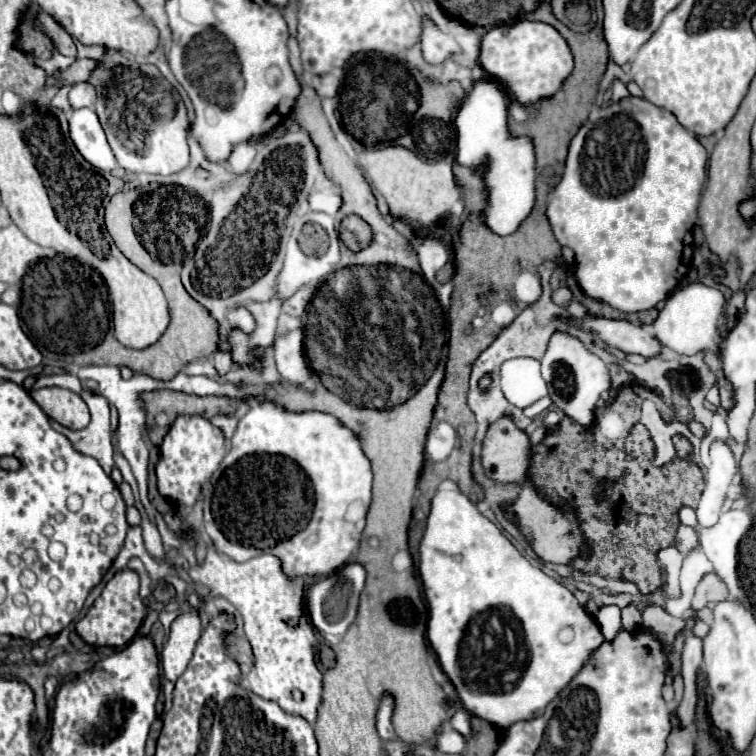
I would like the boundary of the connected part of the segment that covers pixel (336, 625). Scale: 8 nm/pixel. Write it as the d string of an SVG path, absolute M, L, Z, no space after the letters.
M357 563L341 567L337 573L315 581L309 587L307 593L307 609L313 625L319 629L323 635L341 635L345 627L349 627L357 615L357 605L359 605L359 593L363 591L365 585L365 569Z

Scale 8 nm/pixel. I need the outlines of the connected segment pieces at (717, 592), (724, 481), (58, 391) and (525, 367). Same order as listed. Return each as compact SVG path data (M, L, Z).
M707 573L695 591L692 608L695 609L695 611L699 611L699 609L705 607L707 603L715 603L723 601L723 599L729 599L727 585L719 579L719 575Z
M715 441L711 445L711 467L707 473L707 487L695 509L697 529L711 527L719 521L721 505L727 497L727 489L729 489L735 473L737 473L737 465L735 465L731 449L725 443Z
M45 387L31 391L37 405L63 427L85 429L89 425L89 409L79 395L61 387Z
M529 357L509 359L501 365L501 389L509 403L523 409L547 395L547 385L541 377L541 363Z

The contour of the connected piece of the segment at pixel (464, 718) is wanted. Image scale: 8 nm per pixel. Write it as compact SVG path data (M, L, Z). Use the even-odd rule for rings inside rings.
M457 709L453 713L453 717L449 719L449 725L453 729L457 729L463 737L469 737L469 733L471 733L471 721L469 721L469 713L465 709Z

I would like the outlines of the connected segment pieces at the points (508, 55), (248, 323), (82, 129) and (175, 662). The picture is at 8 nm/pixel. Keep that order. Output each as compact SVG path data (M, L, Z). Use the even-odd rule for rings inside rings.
M519 19L513 25L497 25L485 33L479 55L481 67L499 79L507 93L525 107L551 99L573 71L573 53L567 39L549 23Z
M237 307L235 311L229 313L229 325L231 327L239 327L245 333L251 333L255 329L255 321L253 321L251 313L247 309L243 309L243 307Z
M75 109L69 119L69 131L77 151L95 169L101 169L101 171L117 169L115 155L107 143L105 131L93 109Z
M189 611L175 619L175 623L171 625L169 641L161 651L161 667L165 679L171 681L179 679L179 675L187 669L193 657L199 637L201 637L201 621L195 611Z

